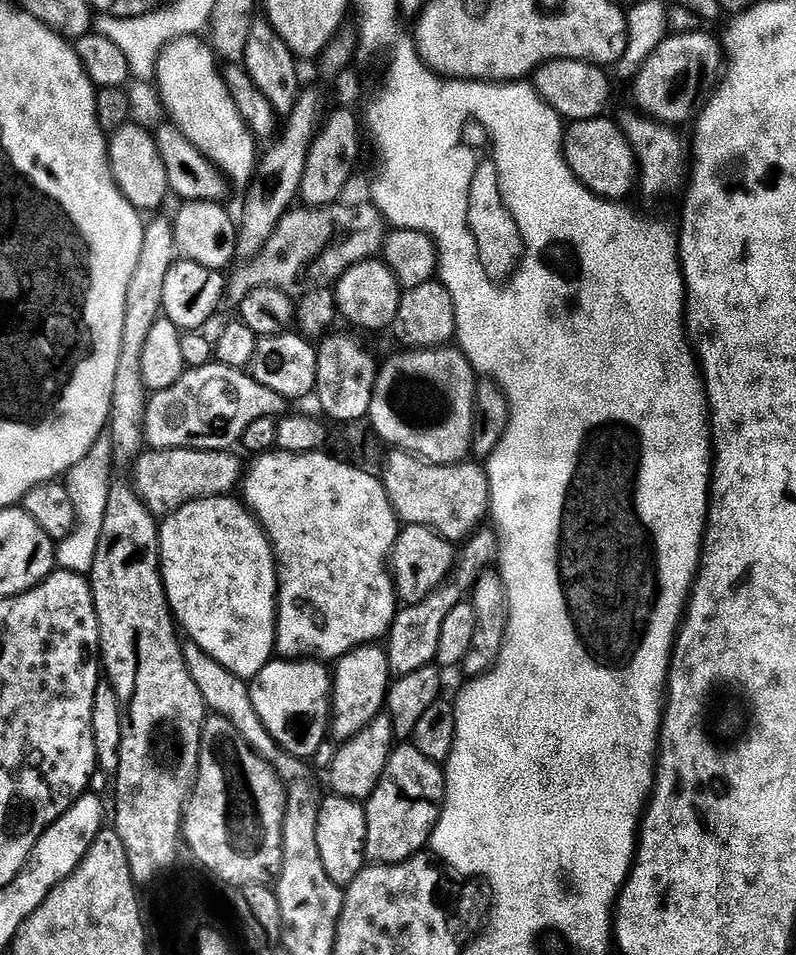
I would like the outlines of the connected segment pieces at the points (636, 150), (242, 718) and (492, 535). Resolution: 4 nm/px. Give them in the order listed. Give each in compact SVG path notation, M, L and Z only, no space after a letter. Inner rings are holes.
M632 112L622 113L618 123L636 158L638 188L648 196L664 196L668 191L679 193L685 187L686 173L690 168L690 148L685 137L683 140L671 124L661 124L659 120Z
M185 639L182 647L184 661L190 670L190 678L194 678L198 690L204 695L205 705L215 715L225 716L260 757L264 755L264 752L281 752L283 747L265 730L253 708L251 691L247 681L241 680L239 676L226 670L226 666L222 666L217 660L210 658L210 654L202 651L193 640Z
M488 526L473 531L463 541L462 547L464 549L459 549L451 576L443 584L437 586L429 596L422 598L422 602L404 604L397 611L386 637L388 671L393 677L414 674L414 670L427 668L435 661L438 654L438 637L442 635L442 622L446 622L446 614L450 614L450 610L454 610L454 606L461 604L471 593L480 573L498 556L496 533Z

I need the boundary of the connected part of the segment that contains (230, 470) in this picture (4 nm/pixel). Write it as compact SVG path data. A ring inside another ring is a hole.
M194 448L144 450L135 457L131 487L153 516L163 518L195 500L235 493L242 480L242 464L240 468L239 458L232 454Z

